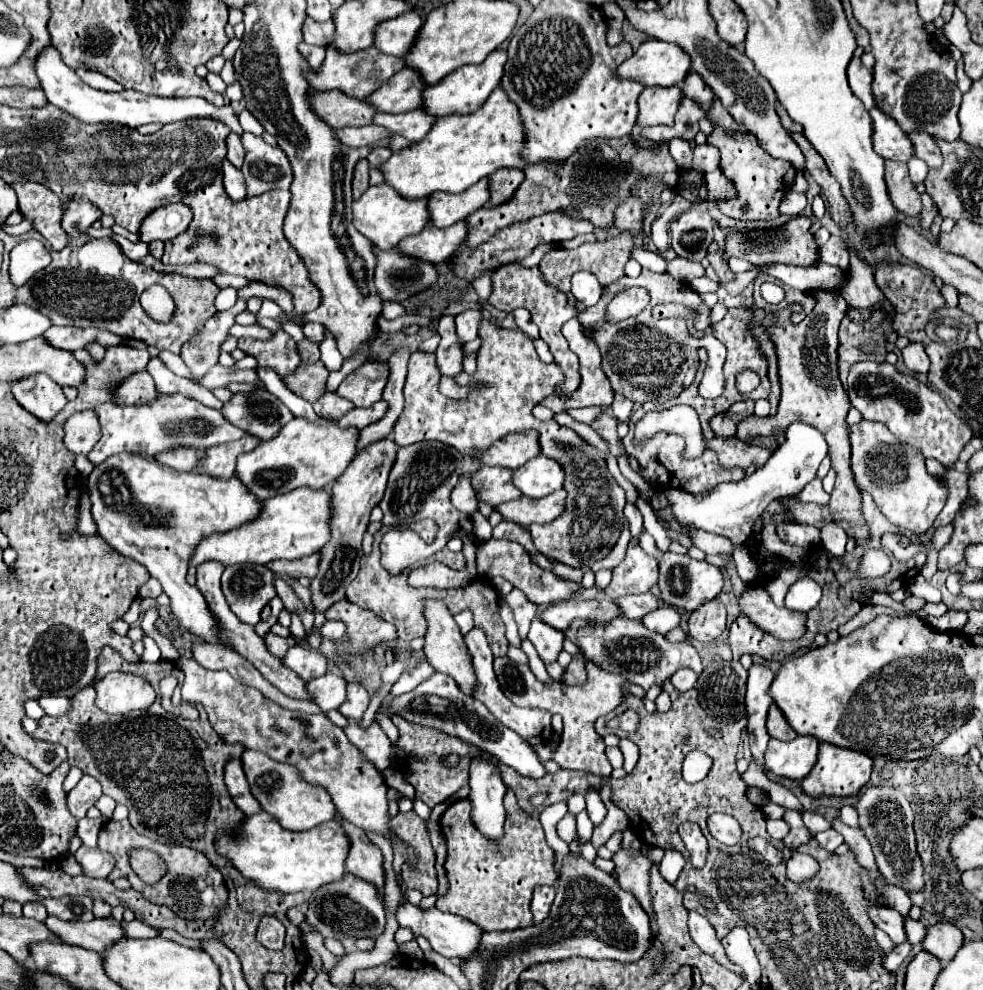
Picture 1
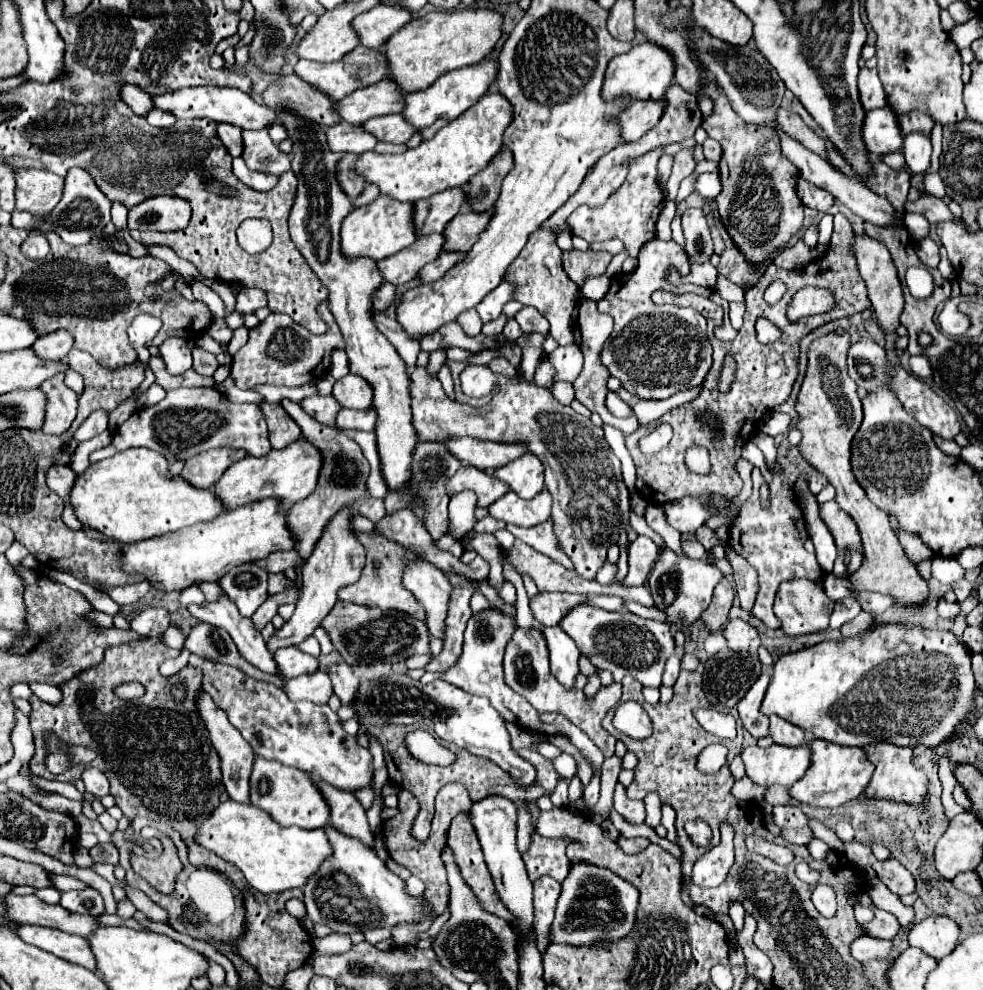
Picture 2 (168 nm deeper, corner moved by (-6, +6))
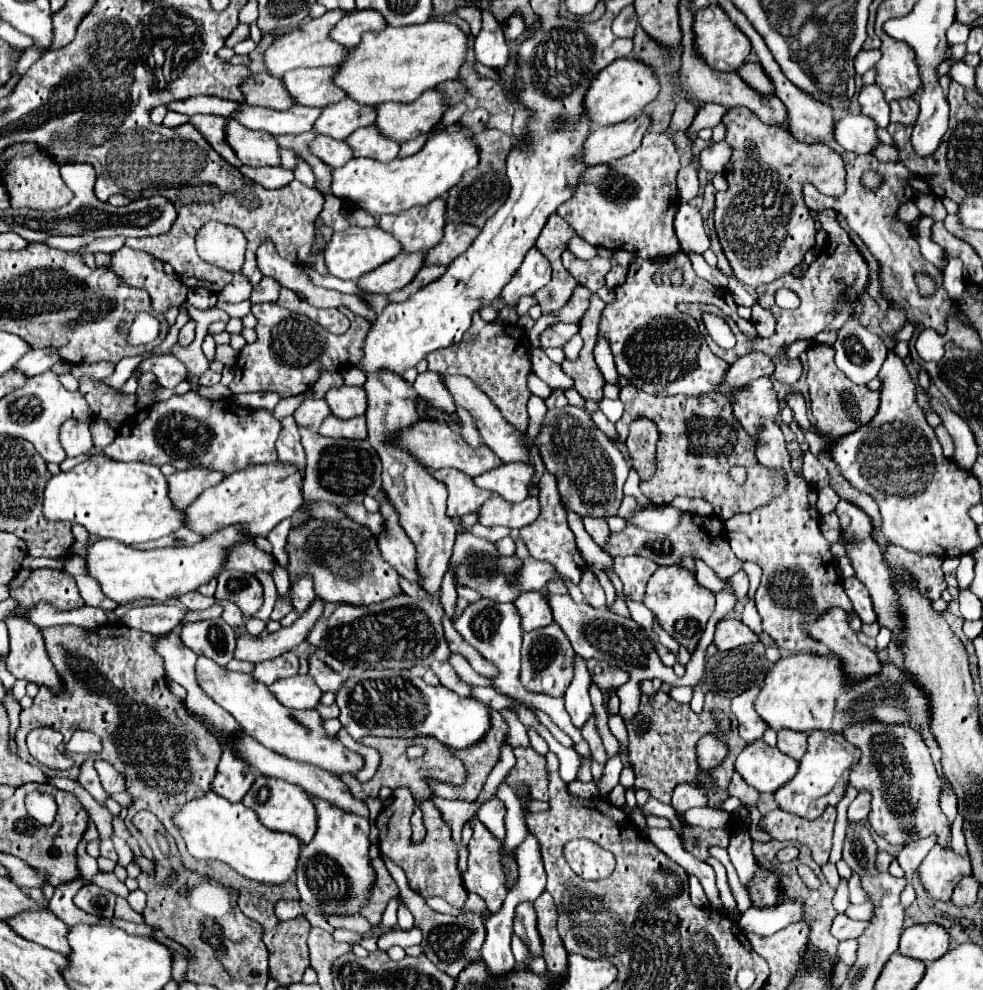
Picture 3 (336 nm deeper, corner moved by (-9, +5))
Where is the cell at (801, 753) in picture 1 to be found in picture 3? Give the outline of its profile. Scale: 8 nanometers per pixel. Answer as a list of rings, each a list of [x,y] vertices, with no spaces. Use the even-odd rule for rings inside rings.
[[[762,740],[748,744],[736,758],[736,772],[758,792],[774,792],[798,772],[798,762]]]

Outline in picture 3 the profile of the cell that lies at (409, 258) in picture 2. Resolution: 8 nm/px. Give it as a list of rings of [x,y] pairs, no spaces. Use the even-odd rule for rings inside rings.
[[[422,252],[398,254],[396,258],[392,258],[390,262],[384,262],[370,274],[364,274],[358,280],[358,286],[366,292],[390,294],[410,284],[414,274],[418,274],[418,270],[424,266],[424,262],[426,262],[426,254]]]

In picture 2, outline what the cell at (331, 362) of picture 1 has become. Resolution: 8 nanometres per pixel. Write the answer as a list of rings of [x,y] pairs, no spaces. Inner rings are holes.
[[[333,351],[333,363],[331,363],[331,375],[335,379],[341,379],[349,373],[349,359],[345,351]]]

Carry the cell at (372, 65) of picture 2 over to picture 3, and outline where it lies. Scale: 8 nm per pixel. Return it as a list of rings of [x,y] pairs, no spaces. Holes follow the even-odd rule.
[[[298,68],[290,70],[282,78],[292,98],[302,106],[324,108],[332,102],[346,98],[338,86],[334,86],[334,68]]]

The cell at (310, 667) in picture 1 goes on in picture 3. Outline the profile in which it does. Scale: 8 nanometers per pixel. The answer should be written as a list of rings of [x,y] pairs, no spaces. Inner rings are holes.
[[[286,652],[286,654],[278,656],[278,658],[274,658],[274,660],[266,660],[266,662],[256,664],[252,676],[254,676],[254,680],[264,682],[264,684],[270,686],[276,680],[282,680],[282,678],[298,674],[298,668],[300,668],[298,656],[294,652]]]

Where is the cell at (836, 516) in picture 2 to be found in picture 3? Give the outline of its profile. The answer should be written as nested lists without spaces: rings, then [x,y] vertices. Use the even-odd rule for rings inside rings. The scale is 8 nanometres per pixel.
[[[840,500],[836,506],[836,514],[840,518],[840,528],[842,528],[842,536],[848,540],[846,542],[846,556],[852,562],[852,568],[856,572],[856,578],[868,588],[872,602],[874,602],[874,610],[878,616],[878,622],[882,626],[886,626],[888,630],[892,630],[894,634],[900,634],[900,614],[898,614],[898,600],[896,600],[896,592],[892,588],[892,576],[890,576],[890,568],[884,560],[884,554],[878,546],[878,542],[874,542],[872,538],[872,524],[870,518],[866,514],[862,514],[860,508],[856,508],[854,504]]]

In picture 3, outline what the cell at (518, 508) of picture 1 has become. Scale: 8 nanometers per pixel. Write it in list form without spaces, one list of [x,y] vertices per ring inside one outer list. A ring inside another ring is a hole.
[[[492,496],[478,510],[478,516],[480,516],[480,524],[484,526],[508,526],[518,530],[534,522],[534,518],[538,518],[538,496],[526,498],[520,504],[504,502],[504,498]]]

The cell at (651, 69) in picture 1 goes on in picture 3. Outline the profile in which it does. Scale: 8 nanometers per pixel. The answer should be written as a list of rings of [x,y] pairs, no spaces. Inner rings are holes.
[[[620,58],[614,60],[610,66],[602,70],[590,84],[586,92],[586,108],[588,108],[588,118],[594,126],[606,126],[606,124],[616,124],[616,122],[626,122],[634,116],[640,114],[644,106],[648,106],[652,100],[656,100],[660,92],[660,80],[654,74],[654,70],[644,64],[642,60],[636,58]]]

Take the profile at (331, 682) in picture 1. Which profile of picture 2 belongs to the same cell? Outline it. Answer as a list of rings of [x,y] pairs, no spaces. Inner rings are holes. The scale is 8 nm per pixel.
[[[315,671],[311,675],[301,675],[301,677],[289,679],[289,681],[285,681],[283,691],[287,693],[287,697],[291,701],[307,699],[307,701],[317,703],[317,705],[327,703],[329,697],[333,695],[331,681],[329,681],[325,671]]]

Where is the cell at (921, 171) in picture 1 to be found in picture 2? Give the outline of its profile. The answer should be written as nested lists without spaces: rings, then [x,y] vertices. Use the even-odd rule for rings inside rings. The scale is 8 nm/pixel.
[[[923,131],[907,133],[903,139],[903,155],[913,173],[925,173],[931,159],[931,139]]]

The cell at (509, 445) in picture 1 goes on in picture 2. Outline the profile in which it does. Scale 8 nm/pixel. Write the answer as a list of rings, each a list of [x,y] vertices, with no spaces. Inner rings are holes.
[[[451,437],[445,441],[445,447],[463,465],[471,465],[481,471],[499,469],[525,453],[523,445],[499,445],[495,441],[473,437]]]

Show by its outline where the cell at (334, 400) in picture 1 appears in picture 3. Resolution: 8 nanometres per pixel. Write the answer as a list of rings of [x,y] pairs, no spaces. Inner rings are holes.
[[[304,400],[300,404],[300,408],[294,412],[294,420],[298,422],[298,426],[306,426],[314,432],[320,430],[324,418],[330,416],[330,408],[326,406],[326,400]]]

